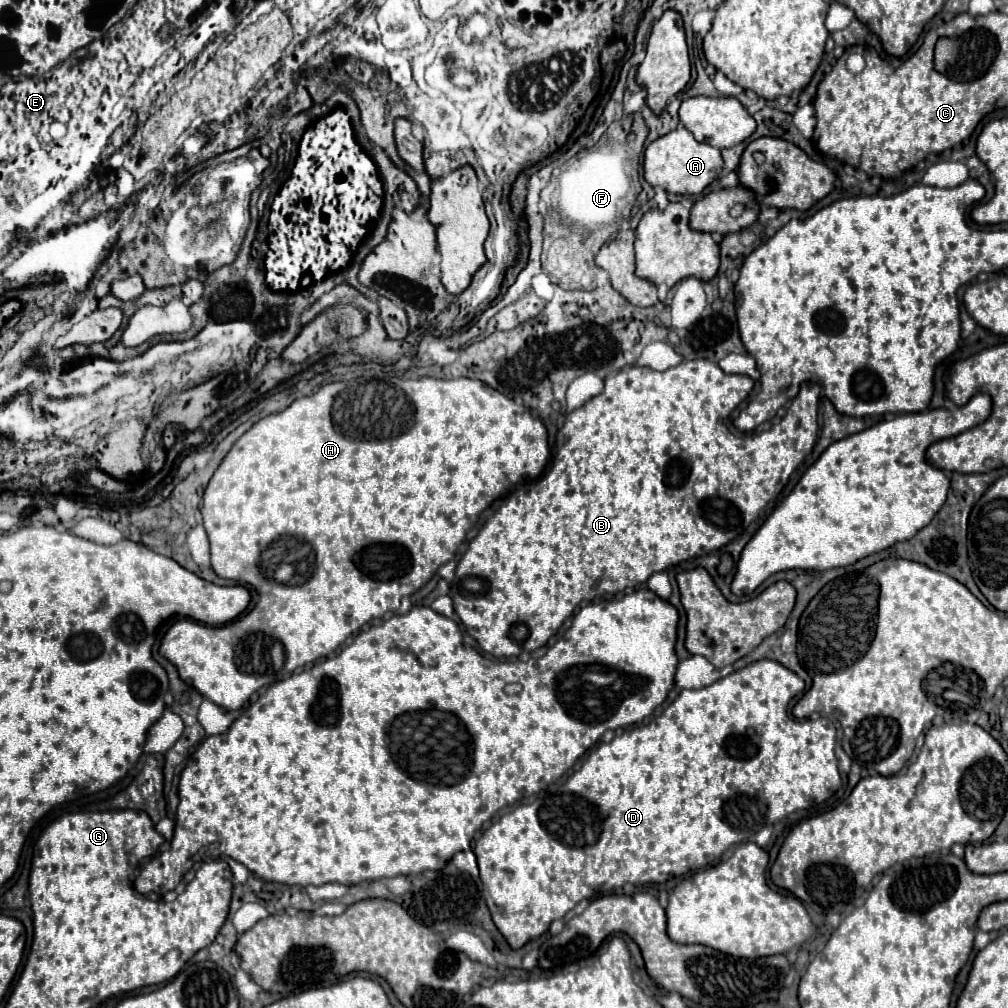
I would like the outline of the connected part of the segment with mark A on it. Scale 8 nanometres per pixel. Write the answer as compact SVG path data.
M682 124L676 130L668 132L666 136L660 136L660 140L650 142L648 148L644 150L644 180L654 188L656 186L664 188L668 194L676 196L702 194L702 190L718 176L720 170L722 170L720 150L710 144L696 142Z

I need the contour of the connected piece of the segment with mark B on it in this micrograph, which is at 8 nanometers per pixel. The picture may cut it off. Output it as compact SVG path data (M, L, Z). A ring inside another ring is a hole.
M682 360L678 366L672 366L664 372L656 372L642 366L630 366L630 370L620 370L618 374L612 374L604 380L604 392L588 400L582 408L570 412L566 416L564 426L558 430L556 436L556 458L552 462L552 468L546 476L520 486L516 492L512 492L504 504L496 510L496 514L482 526L478 536L470 542L466 554L458 562L456 578L450 584L454 610L460 616L462 624L466 626L468 634L480 644L480 648L494 656L494 658L510 658L520 656L522 652L532 652L536 648L542 648L562 626L562 622L574 612L574 608L580 602L592 602L594 598L600 598L604 594L618 594L628 588L636 588L638 584L644 584L652 574L662 572L670 566L680 564L682 560L714 552L728 542L732 542L736 536L742 534L760 514L760 510L774 500L788 476L796 470L796 466L810 454L814 448L814 442L818 438L818 400L820 400L820 386L816 382L804 382L800 386L798 396L791 401L790 408L782 422L775 423L771 429L760 434L735 435L728 430L724 422L728 422L730 412L746 400L746 396L752 390L752 378L740 376L740 374L726 374L720 370L716 362L710 360Z

